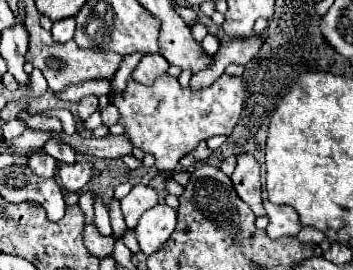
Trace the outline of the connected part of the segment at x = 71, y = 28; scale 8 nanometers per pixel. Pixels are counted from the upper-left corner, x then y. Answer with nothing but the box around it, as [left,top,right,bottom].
[51,17,75,43]

